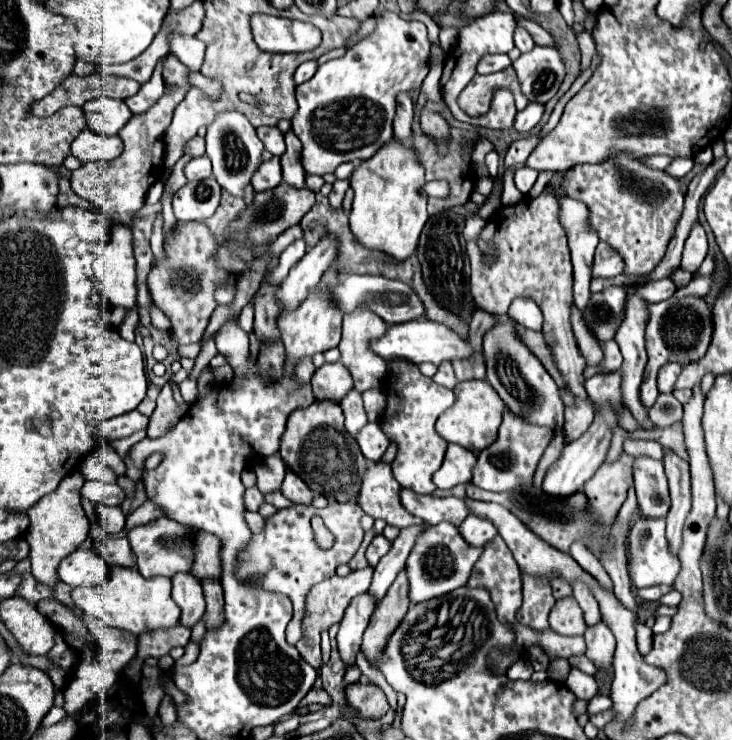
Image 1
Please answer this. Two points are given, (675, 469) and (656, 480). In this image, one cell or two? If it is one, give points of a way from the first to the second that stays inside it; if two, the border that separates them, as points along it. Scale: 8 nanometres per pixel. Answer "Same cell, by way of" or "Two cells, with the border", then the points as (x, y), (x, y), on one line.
Two cells, with the border (663, 461), (665, 474), (668, 478), (668, 487), (670, 490), (671, 499), (670, 510), (667, 514), (666, 519)

